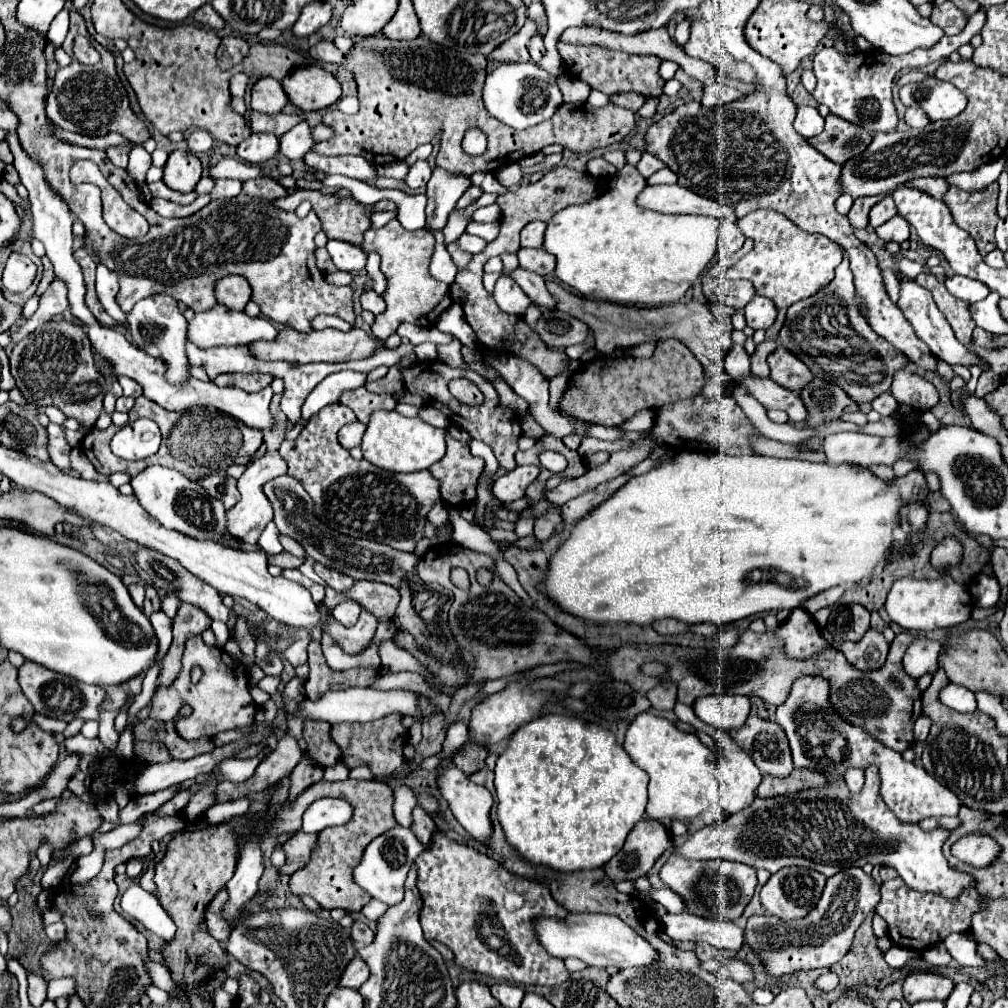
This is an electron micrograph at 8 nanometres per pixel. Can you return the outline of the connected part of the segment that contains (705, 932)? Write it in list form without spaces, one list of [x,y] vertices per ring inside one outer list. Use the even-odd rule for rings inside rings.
[[[666,913],[660,919],[660,929],[676,941],[694,941],[694,943],[704,941],[716,949],[726,949],[734,953],[744,943],[744,933],[734,923],[710,921],[690,913],[678,913],[678,915]]]

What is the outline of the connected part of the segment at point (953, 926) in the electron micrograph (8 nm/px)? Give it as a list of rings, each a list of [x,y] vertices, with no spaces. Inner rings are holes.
[[[882,867],[880,877],[884,881],[880,887],[882,899],[876,907],[876,913],[886,921],[888,937],[898,945],[902,945],[908,939],[922,939],[924,947],[928,947],[928,945],[936,945],[936,943],[944,941],[950,933],[968,933],[972,915],[976,911],[980,911],[984,905],[982,897],[976,895],[978,891],[964,893],[958,903],[950,903],[936,893],[914,891],[914,889],[906,887],[906,883],[902,883],[902,877],[892,867]]]

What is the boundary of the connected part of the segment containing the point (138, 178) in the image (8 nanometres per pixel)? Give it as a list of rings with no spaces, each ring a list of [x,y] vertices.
[[[136,145],[136,147],[130,151],[130,163],[128,163],[126,171],[128,171],[128,175],[130,175],[138,185],[144,185],[146,173],[148,173],[150,165],[152,165],[150,153],[148,153],[142,145]]]

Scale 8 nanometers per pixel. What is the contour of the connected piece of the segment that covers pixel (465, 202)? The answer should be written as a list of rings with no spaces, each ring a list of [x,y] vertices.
[[[472,185],[472,187],[468,187],[468,191],[466,191],[466,193],[464,193],[464,195],[462,195],[458,200],[456,208],[466,209],[466,207],[468,207],[468,205],[472,205],[480,195],[482,195],[482,189],[480,189],[480,187],[474,187],[474,185]]]

